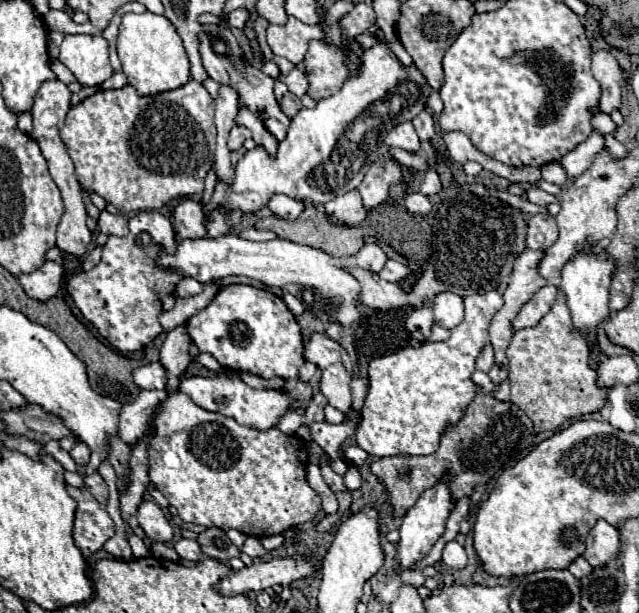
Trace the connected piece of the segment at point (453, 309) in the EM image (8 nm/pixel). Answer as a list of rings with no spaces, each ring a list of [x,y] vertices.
[[[441,292],[435,296],[435,322],[443,328],[453,328],[465,316],[463,298],[453,292]]]

